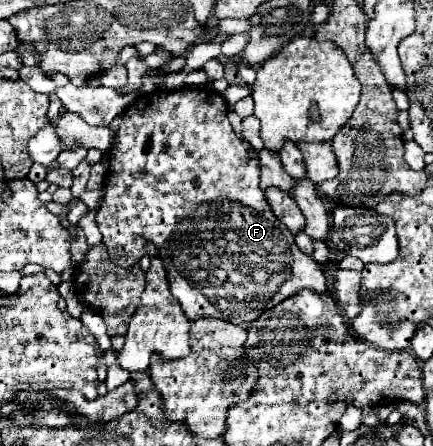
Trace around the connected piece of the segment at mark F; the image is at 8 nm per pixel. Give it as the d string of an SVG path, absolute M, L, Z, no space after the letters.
M160 89L158 95L152 93L152 95L138 97L121 115L121 118L122 124L115 136L117 143L110 151L109 171L107 171L104 179L103 186L107 187L104 188L104 203L98 211L98 215L96 215L96 223L98 223L98 229L102 231L104 245L108 249L108 255L110 255L112 263L116 263L120 267L134 267L144 255L160 257L166 271L168 271L168 275L170 275L170 279L176 281L176 283L170 283L170 287L174 291L174 297L180 301L182 311L188 317L188 321L194 321L194 319L200 319L200 317L216 317L216 319L230 321L234 325L244 325L244 323L250 323L250 321L258 319L264 311L272 309L274 305L282 303L284 299L292 297L294 293L298 293L304 287L312 287L318 293L328 291L326 277L324 277L320 265L312 257L304 255L298 249L298 245L294 241L294 235L272 213L272 209L270 209L270 205L264 197L264 191L258 185L260 183L258 153L252 149L252 167L250 167L250 145L236 137L236 133L234 133L234 129L228 121L228 105L226 105L222 95L218 95L210 89L208 89L208 95L206 95L206 89L178 89L178 91Z

